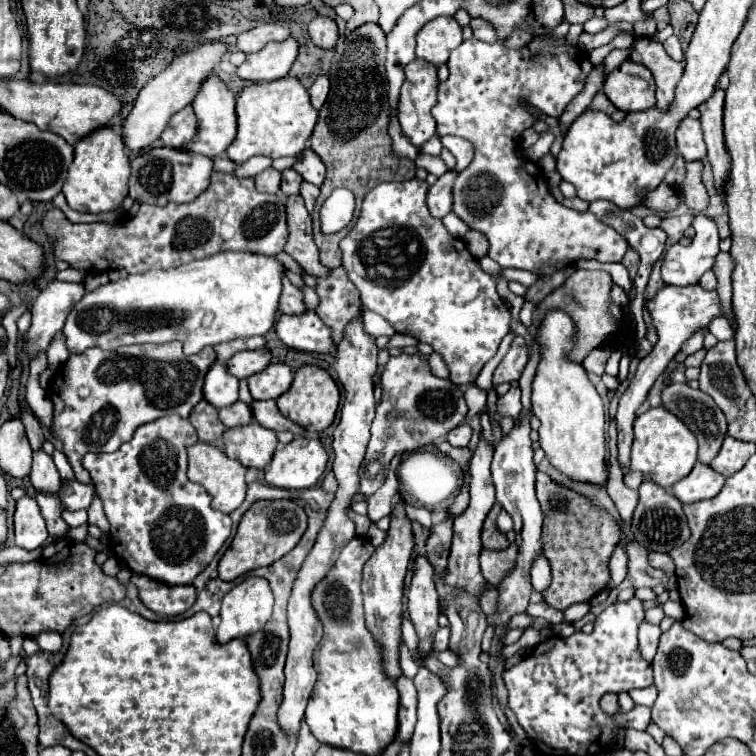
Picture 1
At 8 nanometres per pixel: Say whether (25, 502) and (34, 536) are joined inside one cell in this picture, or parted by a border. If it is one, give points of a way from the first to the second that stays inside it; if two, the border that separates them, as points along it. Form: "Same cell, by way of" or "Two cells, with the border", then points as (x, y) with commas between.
Same cell, by way of (25, 520)

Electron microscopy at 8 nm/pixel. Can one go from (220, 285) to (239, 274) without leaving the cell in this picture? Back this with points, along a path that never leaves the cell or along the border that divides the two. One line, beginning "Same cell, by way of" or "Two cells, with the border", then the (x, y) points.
Same cell, by way of (229, 280)

